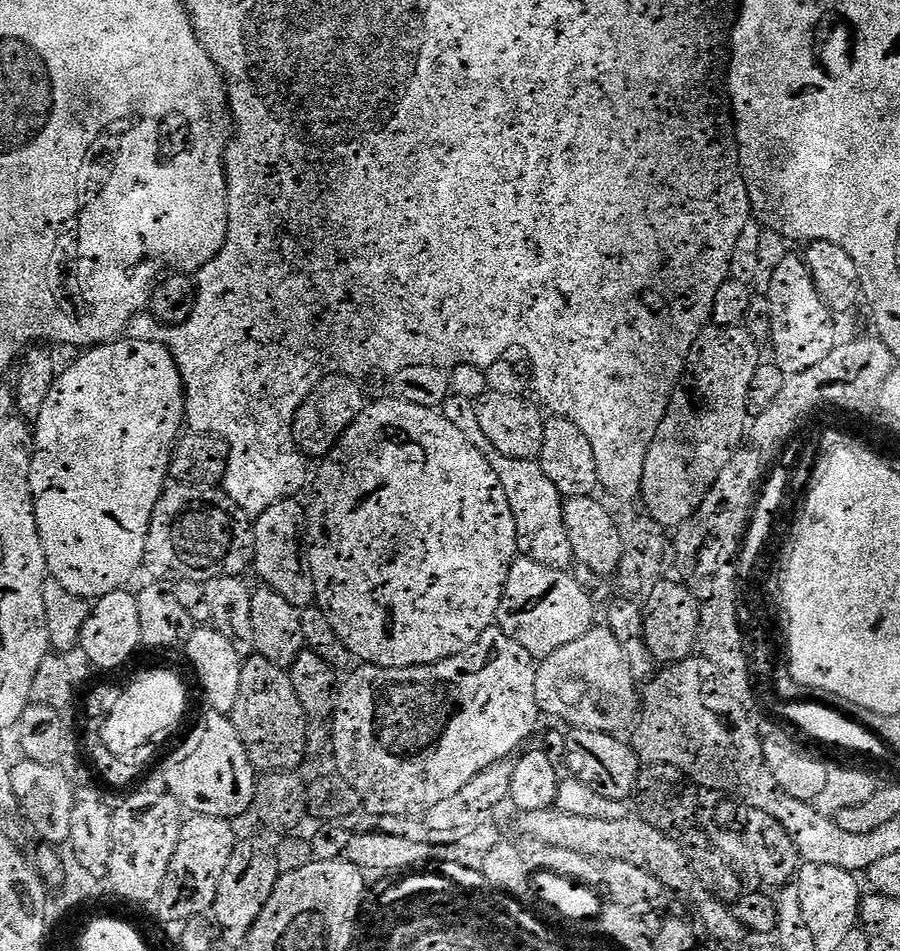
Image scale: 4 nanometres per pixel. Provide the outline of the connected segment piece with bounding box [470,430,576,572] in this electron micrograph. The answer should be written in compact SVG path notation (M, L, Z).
M483 430L473 431L470 438L482 450L486 462L498 474L498 482L502 482L502 490L506 490L506 498L510 502L510 510L514 514L516 527L516 551L520 556L530 558L534 562L542 562L542 566L550 566L554 570L569 571L573 567L576 555L574 546L570 546L570 534L566 534L564 521L565 497L561 496L558 486L546 478L535 459L528 460L524 456L514 456L505 449L494 446Z

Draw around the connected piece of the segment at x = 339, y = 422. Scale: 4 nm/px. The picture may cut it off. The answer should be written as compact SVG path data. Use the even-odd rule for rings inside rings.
M348 374L325 376L298 410L292 433L297 448L304 453L305 457L327 456L344 437L346 430L356 421L358 414L362 414L362 410L366 407L366 399L364 400L364 392L356 380L359 379Z

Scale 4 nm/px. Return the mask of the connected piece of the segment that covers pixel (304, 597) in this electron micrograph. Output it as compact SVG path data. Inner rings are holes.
M299 499L280 500L267 508L261 516L255 517L252 533L256 539L256 559L254 572L261 576L263 587L272 588L290 606L298 610L313 607L316 604L316 587L312 563L308 557L310 551L310 512L300 505Z

